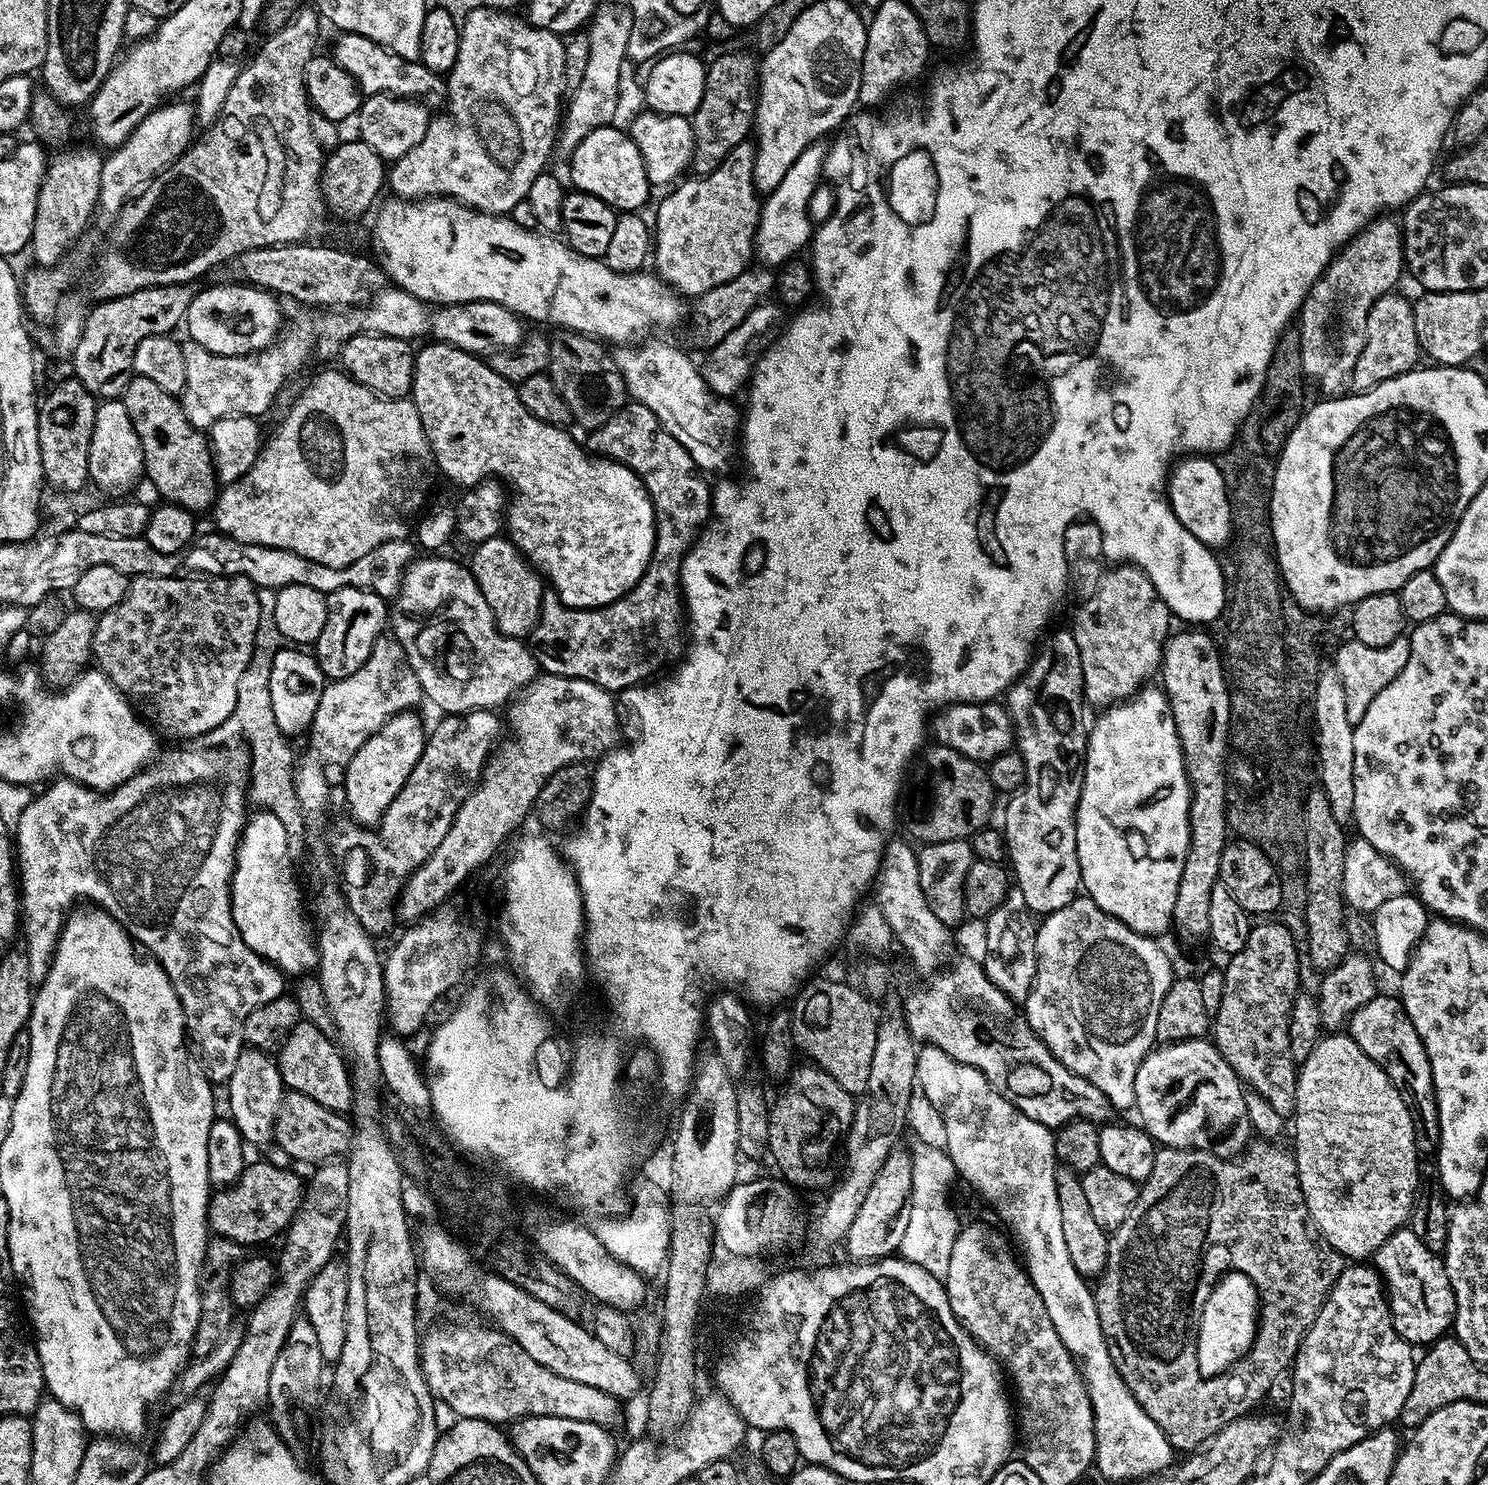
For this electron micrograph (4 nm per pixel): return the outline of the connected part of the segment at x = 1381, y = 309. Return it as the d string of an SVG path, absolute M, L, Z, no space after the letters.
M1391 292L1377 300L1370 308L1366 320L1366 342L1349 380L1353 393L1368 392L1374 385L1411 372L1417 367L1421 351L1417 342L1417 331L1414 330L1412 305L1410 300L1407 301L1398 295L1398 292Z

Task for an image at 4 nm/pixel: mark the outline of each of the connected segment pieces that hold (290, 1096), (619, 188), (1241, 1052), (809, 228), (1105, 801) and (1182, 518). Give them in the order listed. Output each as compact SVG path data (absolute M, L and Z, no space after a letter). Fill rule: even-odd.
M288 1090L284 1093L276 1115L274 1144L275 1147L280 1147L292 1160L301 1160L304 1164L319 1166L325 1162L335 1161L337 1158L347 1157L351 1150L353 1132L353 1121L347 1115L330 1110L326 1106L318 1106L318 1102L314 1102L314 1098L306 1098L306 1094Z
M609 126L594 130L582 139L570 154L572 160L572 185L577 192L594 194L615 208L617 213L640 212L648 200L650 185L646 178L646 166L638 146L634 146L631 135L619 126Z
M1256 922L1249 927L1246 946L1242 946L1242 950L1235 952L1227 961L1228 968L1223 969L1222 1002L1210 1024L1210 1039L1222 1054L1222 1058L1236 1071L1236 1077L1251 1091L1261 1095L1280 1116L1288 1118L1296 1111L1298 1075L1298 1065L1290 1058L1288 1019L1294 998L1301 987L1300 960L1302 964L1302 956L1301 953L1300 956L1296 953L1296 940L1292 937L1295 936L1293 929L1283 922L1264 923L1268 922Z
M823 143L811 144L806 150L802 150L802 154L798 154L798 162L794 162L794 166L786 170L786 178L778 182L774 191L767 193L760 210L754 249L755 259L761 265L783 266L789 260L799 257L803 248L805 251L809 247L814 235L814 223L808 217L808 207L812 204L816 187L822 184L825 155L826 148Z
M1145 686L1127 700L1111 705L1101 711L1096 725L1091 725L1088 733L1088 753L1084 755L1084 781L1080 791L1080 801L1076 803L1076 845L1078 846L1078 866L1083 891L1106 914L1125 924L1130 930L1142 936L1160 938L1164 931L1172 928L1174 898L1178 898L1178 882L1182 878L1182 866L1190 844L1190 802L1192 791L1188 785L1188 775L1184 769L1184 755L1180 749L1180 739L1174 726L1172 711L1168 709L1168 698L1159 687Z
M1192 454L1181 459L1169 471L1166 481L1168 505L1174 510L1178 522L1198 538L1206 547L1220 550L1234 536L1234 504L1228 498L1228 488L1224 485L1223 474L1217 461L1205 458L1200 454ZM1180 464L1180 465L1179 465Z

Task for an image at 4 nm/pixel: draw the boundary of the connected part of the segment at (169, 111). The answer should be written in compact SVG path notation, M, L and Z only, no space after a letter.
M165 102L150 114L146 114L146 118L138 122L138 126L126 138L126 142L122 142L104 156L98 190L99 215L115 218L144 185L149 184L163 168L172 165L190 146L194 138L193 105L172 103L176 102Z

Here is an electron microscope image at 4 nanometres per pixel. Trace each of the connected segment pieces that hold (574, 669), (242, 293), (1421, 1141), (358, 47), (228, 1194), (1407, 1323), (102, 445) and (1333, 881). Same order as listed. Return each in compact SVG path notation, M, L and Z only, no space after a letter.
M635 402L625 403L602 426L591 429L587 433L589 453L616 460L637 476L648 491L652 500L652 509L656 515L658 535L654 542L652 557L648 563L648 569L642 574L642 578L620 600L613 604L607 604L604 608L567 608L558 599L555 592L545 591L544 601L540 607L540 620L530 637L532 656L537 665L545 673L550 675L568 676L570 679L588 679L592 683L604 688L613 694L619 694L625 688L637 687L655 669L653 661L646 662L644 658L638 658L640 652L640 636L644 628L644 642L650 640L650 636L656 636L656 648L660 648L659 654L664 650L670 650L674 654L674 662L679 661L686 651L686 626L682 621L682 593L680 590L680 567L691 545L698 539L698 533L703 525L710 519L712 510L712 494L710 484L703 480L702 472L692 460L687 450L681 446L674 434L668 434L666 427L662 426L653 411L648 410Z
M243 282L201 287L189 304L187 335L206 350L223 356L250 356L269 348L282 331L280 304L273 293L254 288Z
M1377 994L1349 1018L1346 1032L1354 1042L1358 1042L1358 1046L1374 1063L1382 1065L1385 1074L1390 1078L1390 1082L1394 1082L1396 1088L1406 1092L1408 1088L1417 1153L1435 1153L1440 1144L1440 1123L1436 1091L1432 1085L1430 1058L1426 1054L1426 1046L1418 1030L1414 1030L1414 1022L1410 1022L1406 1014L1404 1003L1395 995Z
M345 32L337 35L337 37L336 45L330 49L330 55L338 66L342 66L342 70L346 70L346 74L350 74L354 78L354 82L360 87L361 93L368 96L387 94L401 98L412 98L419 94L423 103L432 110L436 110L435 108L439 104L441 107L445 103L445 81L437 73L431 72L425 64L415 60L398 58L378 42L353 32Z
M249 1163L229 1188L219 1189L208 1201L208 1227L217 1236L251 1246L264 1244L287 1229L300 1208L305 1185L292 1172L276 1164Z
M1405 1226L1397 1230L1377 1250L1374 1267L1384 1281L1388 1308L1392 1311L1392 1324L1396 1333L1413 1346L1431 1346L1453 1327L1456 1319L1456 1299L1450 1286L1450 1278L1444 1269L1443 1259L1437 1253L1426 1250L1412 1232Z
M120 398L115 399L105 399L103 402L97 403L96 405L96 413L94 414L94 434L90 438L90 470L88 471L89 481L93 485L97 484L98 487L101 488L104 492L120 492L116 494L124 494L128 487L131 486L132 483L135 482L136 479L143 477L144 473L144 460L143 460L143 448L142 442L139 441L138 432L134 428L134 423L130 422L130 417L126 414L126 408L123 405L123 402Z
M1319 786L1309 787L1307 796L1305 798L1305 806L1304 806L1304 818L1302 821L1302 839L1304 838L1304 872L1308 875L1308 892L1306 888L1306 899L1304 901L1304 919L1302 923L1302 933L1304 932L1304 936L1308 939L1308 956L1306 952L1306 960L1313 964L1314 967L1317 968L1317 973L1323 974L1330 971L1331 968L1336 968L1338 966L1338 962L1344 959L1345 956L1349 955L1350 948L1348 948L1348 928L1344 925L1344 912L1346 913L1346 905L1344 903L1343 898L1343 890L1344 890L1344 855L1346 854L1346 850L1348 849L1348 841L1349 839L1344 836L1345 829L1343 825L1340 825L1338 820L1334 818L1334 813L1330 810L1330 800L1326 798L1326 794Z

